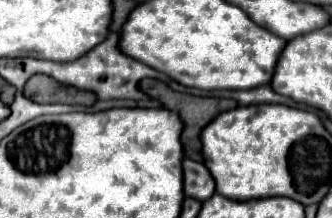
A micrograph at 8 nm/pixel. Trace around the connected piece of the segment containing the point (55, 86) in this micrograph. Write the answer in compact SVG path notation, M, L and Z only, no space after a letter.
M35 74L29 78L29 82L23 88L23 94L39 104L83 104L83 106L91 106L95 102L95 94L91 92L81 92L75 88L69 88L65 84L55 82L51 76L43 76L43 74Z

